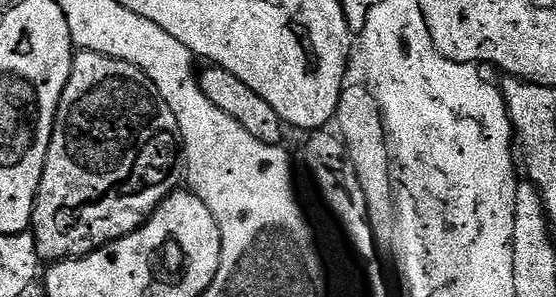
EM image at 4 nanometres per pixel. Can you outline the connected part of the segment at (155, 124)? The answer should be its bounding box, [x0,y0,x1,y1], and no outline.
[30,50,181,264]

